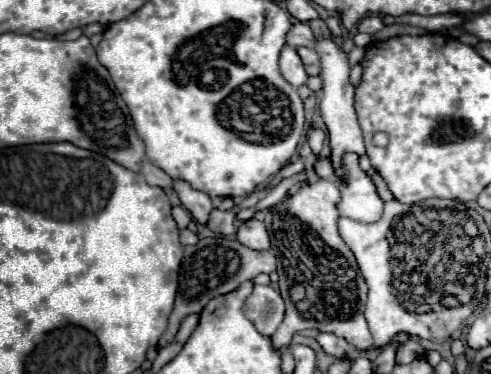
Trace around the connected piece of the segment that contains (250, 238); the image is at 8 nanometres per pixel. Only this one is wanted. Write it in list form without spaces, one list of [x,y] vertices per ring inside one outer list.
[[[251,218],[237,228],[237,240],[251,250],[269,250],[269,234],[263,222]]]

